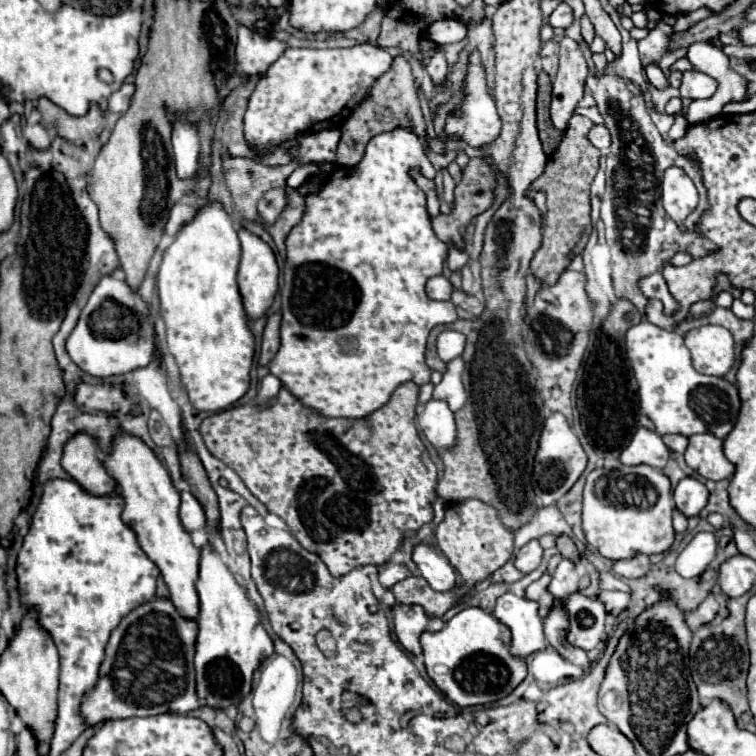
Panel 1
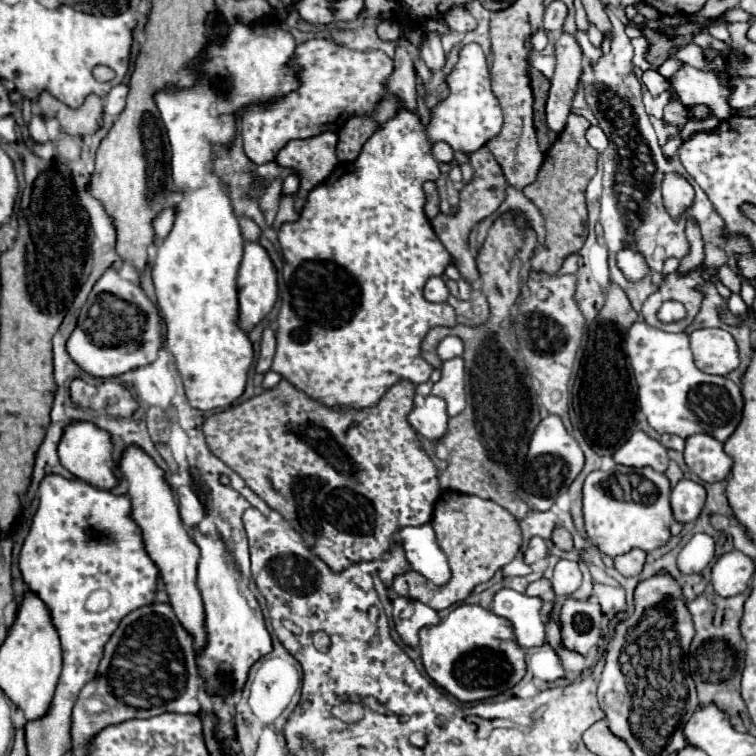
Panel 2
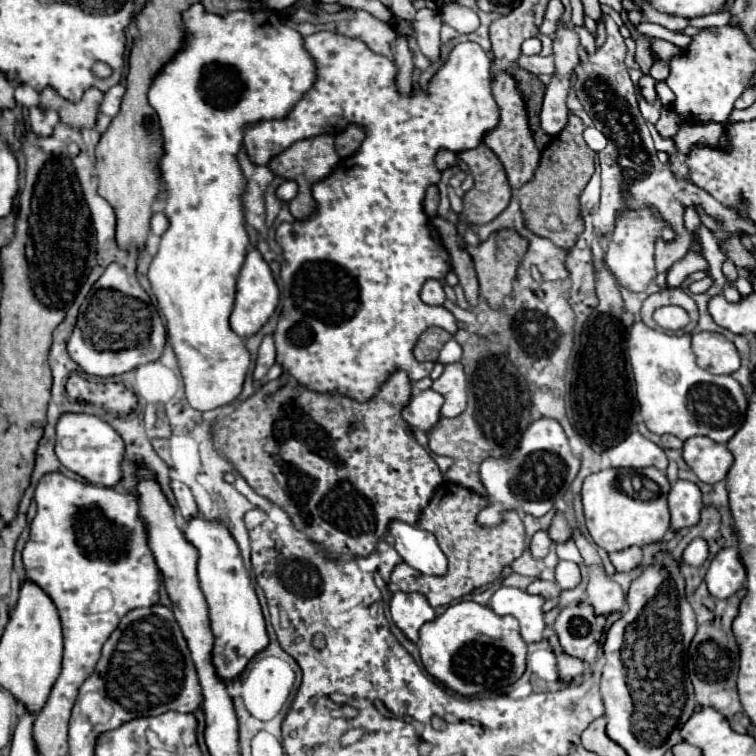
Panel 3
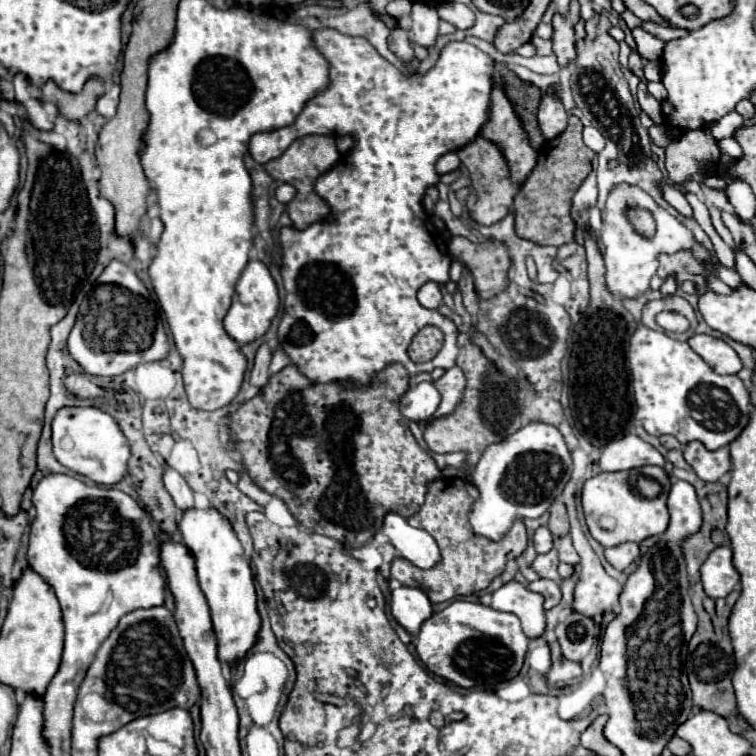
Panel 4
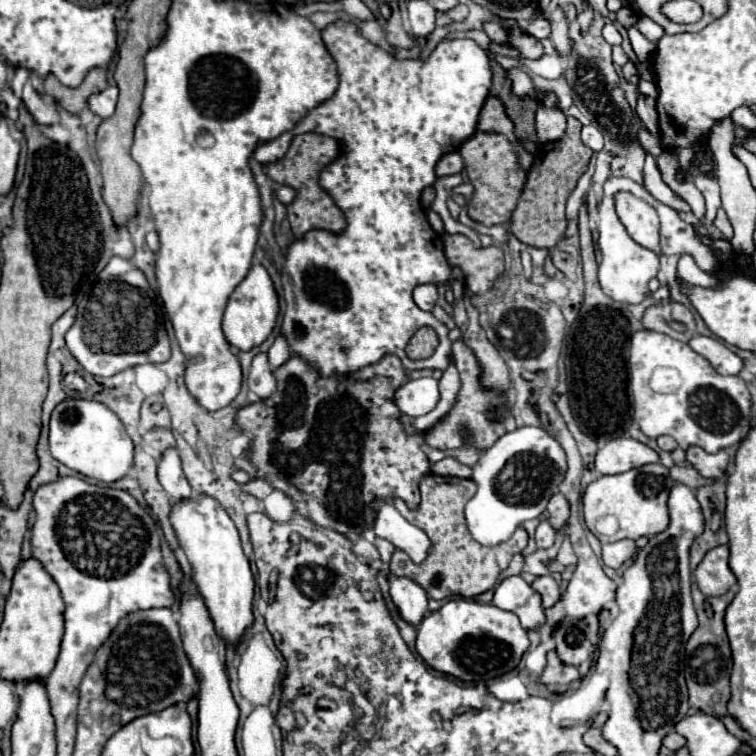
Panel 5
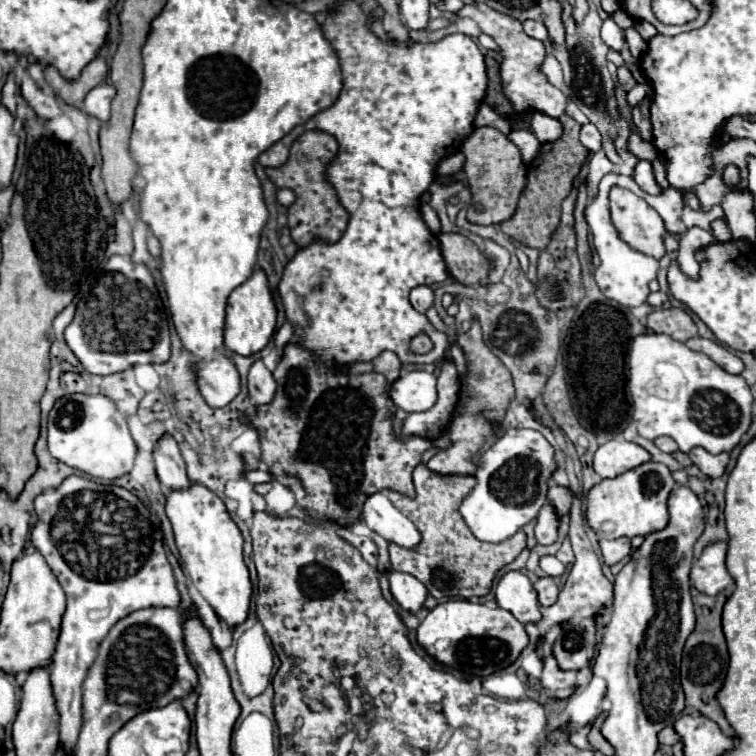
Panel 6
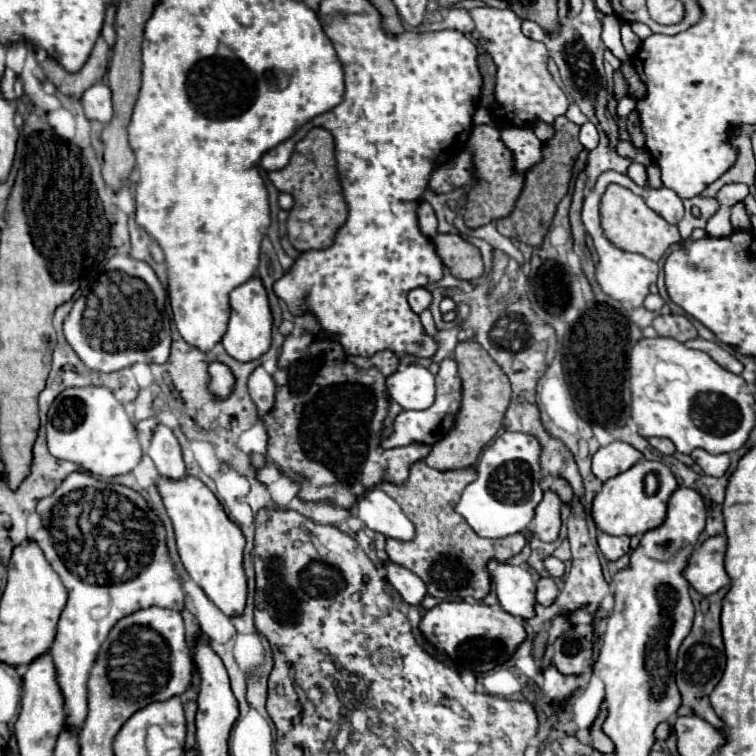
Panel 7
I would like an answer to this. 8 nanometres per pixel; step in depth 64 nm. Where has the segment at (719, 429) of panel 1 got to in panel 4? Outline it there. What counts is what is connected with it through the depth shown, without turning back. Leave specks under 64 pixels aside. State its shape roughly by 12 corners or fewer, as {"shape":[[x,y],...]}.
{"shape":[[638,324],[627,364],[652,436],[708,450],[748,424],[750,394],[688,342]]}

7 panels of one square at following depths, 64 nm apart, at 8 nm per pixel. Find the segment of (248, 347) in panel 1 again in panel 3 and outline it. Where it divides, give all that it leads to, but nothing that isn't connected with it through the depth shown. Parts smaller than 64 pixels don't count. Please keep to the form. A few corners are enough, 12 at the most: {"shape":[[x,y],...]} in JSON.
{"shape":[[268,10],[184,12],[148,100],[170,226],[148,278],[188,404],[240,396],[244,126],[316,68]]}

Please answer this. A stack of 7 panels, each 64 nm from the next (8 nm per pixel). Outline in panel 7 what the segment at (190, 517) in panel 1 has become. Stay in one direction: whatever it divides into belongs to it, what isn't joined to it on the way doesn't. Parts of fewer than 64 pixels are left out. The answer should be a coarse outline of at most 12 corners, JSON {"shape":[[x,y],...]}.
{"shape":[[158,426],[148,448],[158,472],[184,480],[186,466],[170,428]]}

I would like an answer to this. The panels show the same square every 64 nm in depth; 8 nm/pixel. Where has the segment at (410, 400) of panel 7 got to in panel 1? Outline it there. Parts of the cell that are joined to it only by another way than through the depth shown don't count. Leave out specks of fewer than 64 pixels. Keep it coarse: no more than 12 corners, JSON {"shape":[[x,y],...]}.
{"shape":[[430,400],[418,424],[440,452],[456,446],[454,412]]}

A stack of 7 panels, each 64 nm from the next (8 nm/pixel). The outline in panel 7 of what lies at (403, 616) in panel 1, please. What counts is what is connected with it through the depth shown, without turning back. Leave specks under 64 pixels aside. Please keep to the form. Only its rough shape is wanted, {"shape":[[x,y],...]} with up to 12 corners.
{"shape":[[386,564],[386,580],[410,606],[420,606],[426,584],[410,570]]}

